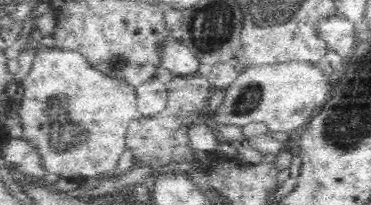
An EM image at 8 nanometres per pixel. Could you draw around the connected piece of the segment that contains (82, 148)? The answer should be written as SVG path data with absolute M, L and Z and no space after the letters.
M55 47L38 48L31 68L20 76L20 81L26 88L18 111L23 127L22 139L38 147L48 174L60 174L64 182L68 178L94 178L118 169L118 161L128 149L126 135L130 122L141 116L135 87L100 74L76 51L62 51Z

